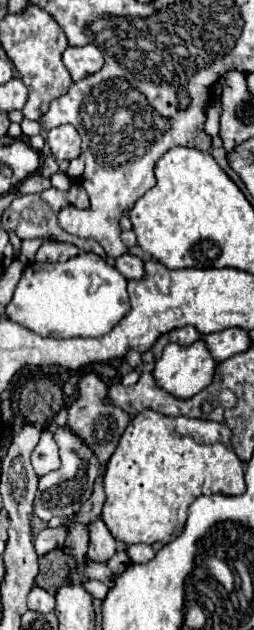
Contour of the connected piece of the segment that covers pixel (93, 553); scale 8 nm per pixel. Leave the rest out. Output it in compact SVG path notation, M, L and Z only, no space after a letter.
M102 518L90 522L88 532L90 532L90 546L88 546L86 556L94 562L108 562L114 556L114 552L118 548L118 542L110 534L110 530L102 522Z

